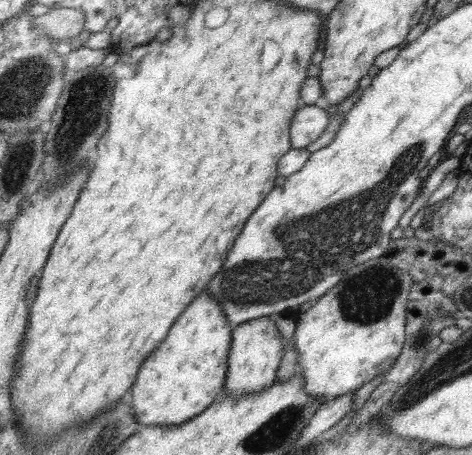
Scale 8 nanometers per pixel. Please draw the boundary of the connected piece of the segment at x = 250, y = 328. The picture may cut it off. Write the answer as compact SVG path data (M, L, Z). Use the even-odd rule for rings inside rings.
M269 315L232 327L224 391L233 396L241 396L271 386L283 352L283 340L277 334L277 326L269 320Z

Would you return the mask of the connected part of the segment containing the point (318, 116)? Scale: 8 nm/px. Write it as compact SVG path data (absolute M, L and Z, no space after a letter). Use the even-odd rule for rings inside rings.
M315 105L297 107L289 123L289 145L293 149L306 149L324 131L329 123L326 109Z

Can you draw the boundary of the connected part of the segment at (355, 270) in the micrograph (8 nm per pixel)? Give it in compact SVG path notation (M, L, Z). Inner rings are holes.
M384 255L365 260L346 270L331 290L297 316L292 333L297 352L295 372L303 378L307 396L323 402L349 394L393 366L405 340L405 305L413 285L402 271Z

